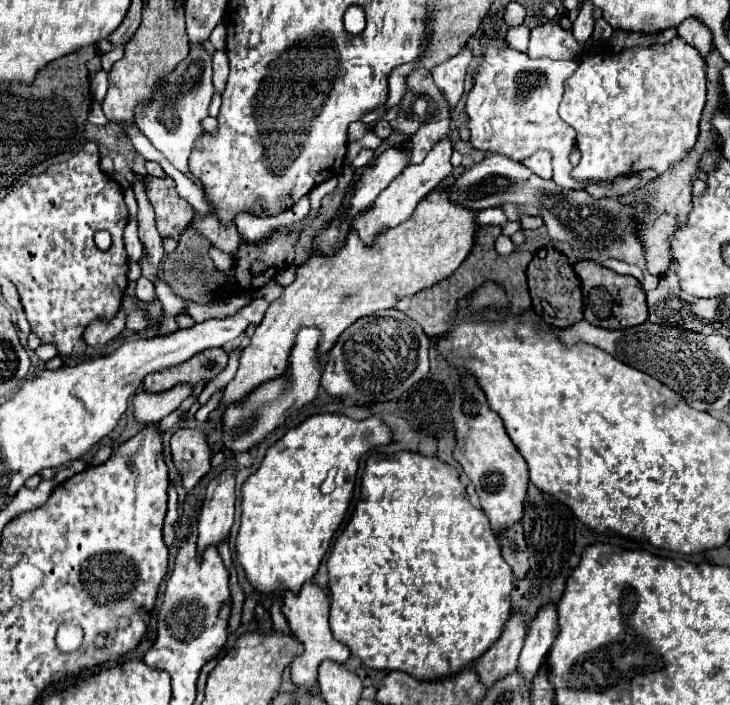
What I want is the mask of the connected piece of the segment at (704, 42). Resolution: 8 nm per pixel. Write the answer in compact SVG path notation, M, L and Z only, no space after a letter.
M687 19L677 27L677 37L681 37L685 43L693 45L699 55L705 59L713 49L713 35L711 31L699 23L697 19Z

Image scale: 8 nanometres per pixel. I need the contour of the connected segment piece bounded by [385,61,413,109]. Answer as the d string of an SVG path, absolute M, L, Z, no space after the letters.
M413 61L399 65L391 71L391 75L389 75L389 95L387 95L387 101L385 101L385 109L391 109L401 101L401 97L405 95L405 89L407 89L405 77L411 71L413 71Z

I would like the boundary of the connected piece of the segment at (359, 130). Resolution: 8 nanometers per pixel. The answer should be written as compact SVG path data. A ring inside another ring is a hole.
M353 121L353 123L349 125L347 137L349 137L349 141L359 141L367 131L369 131L369 129L367 129L365 123L361 123L361 121Z

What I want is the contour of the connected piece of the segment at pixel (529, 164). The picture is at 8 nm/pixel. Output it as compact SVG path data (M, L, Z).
M537 151L531 157L527 157L521 165L531 169L541 179L551 179L551 175L553 175L553 171L551 171L551 153L549 151Z

